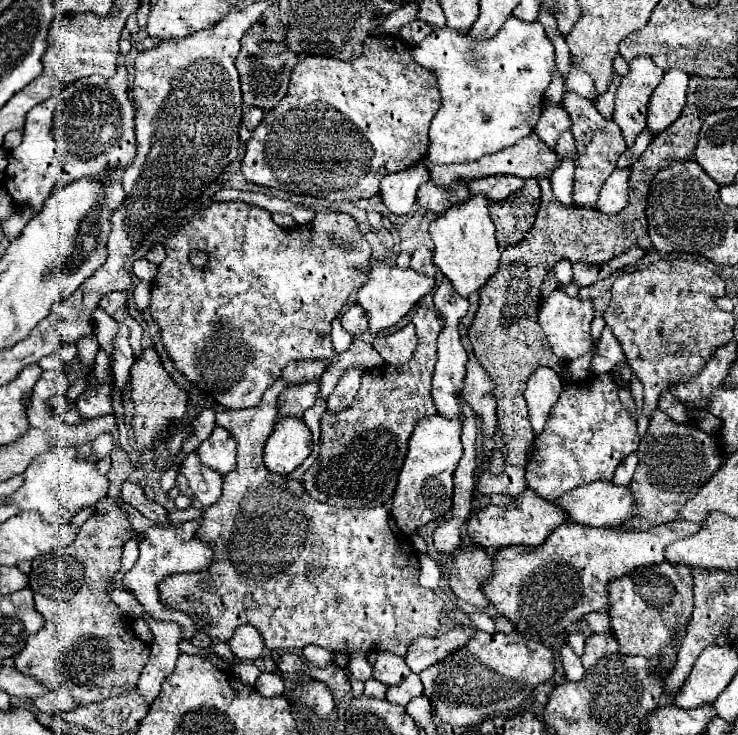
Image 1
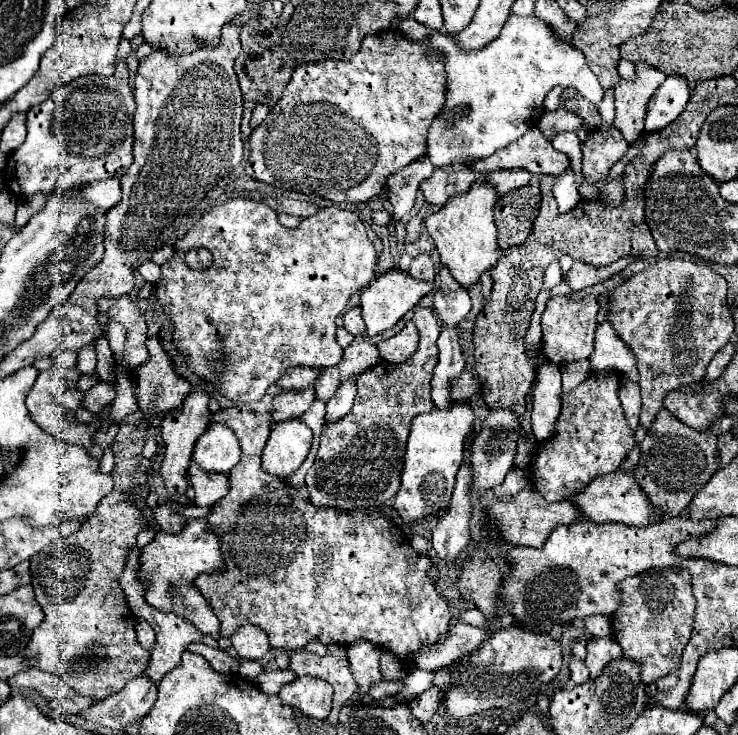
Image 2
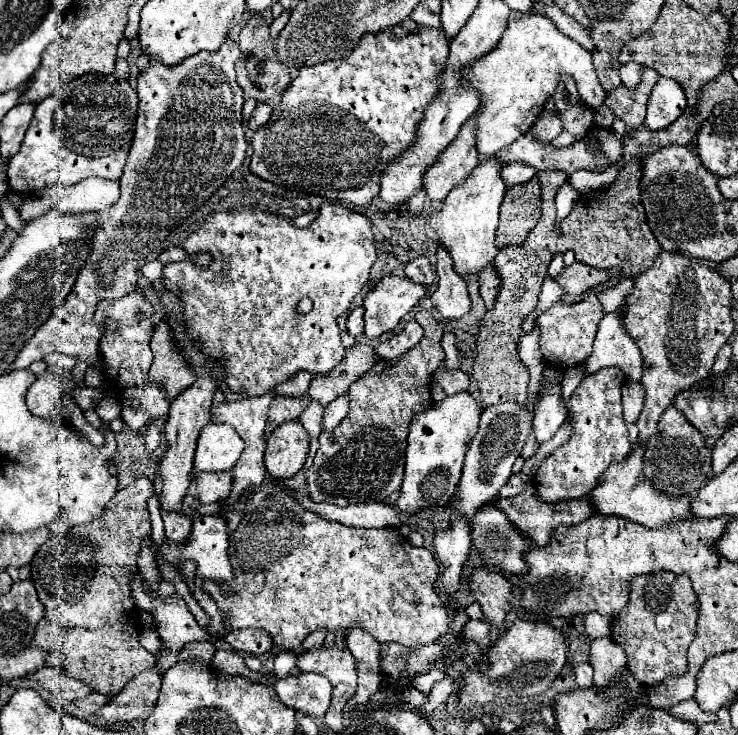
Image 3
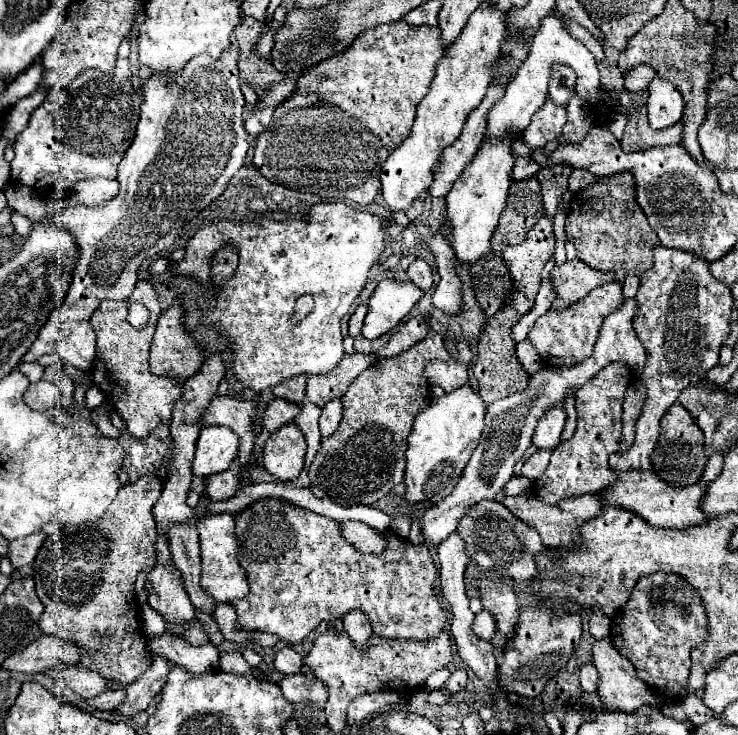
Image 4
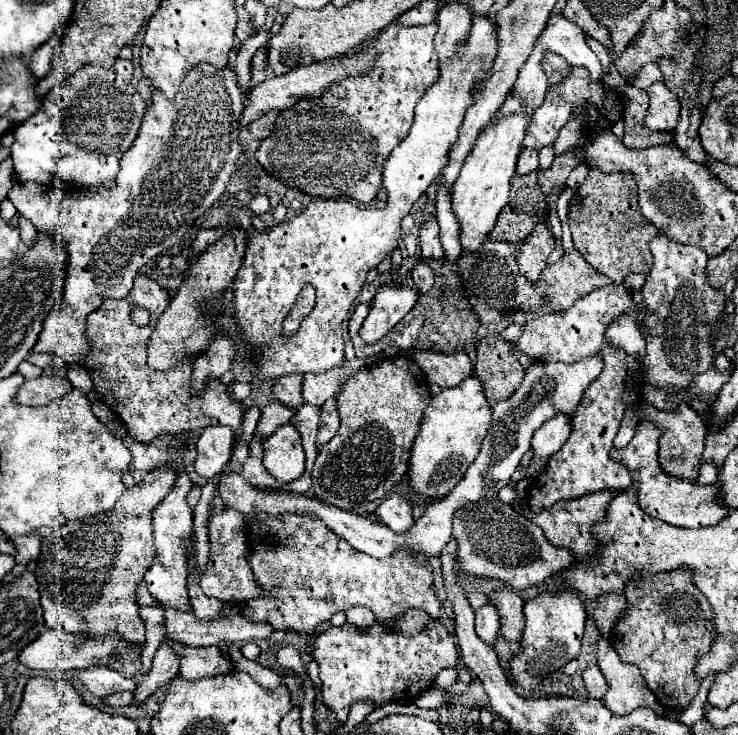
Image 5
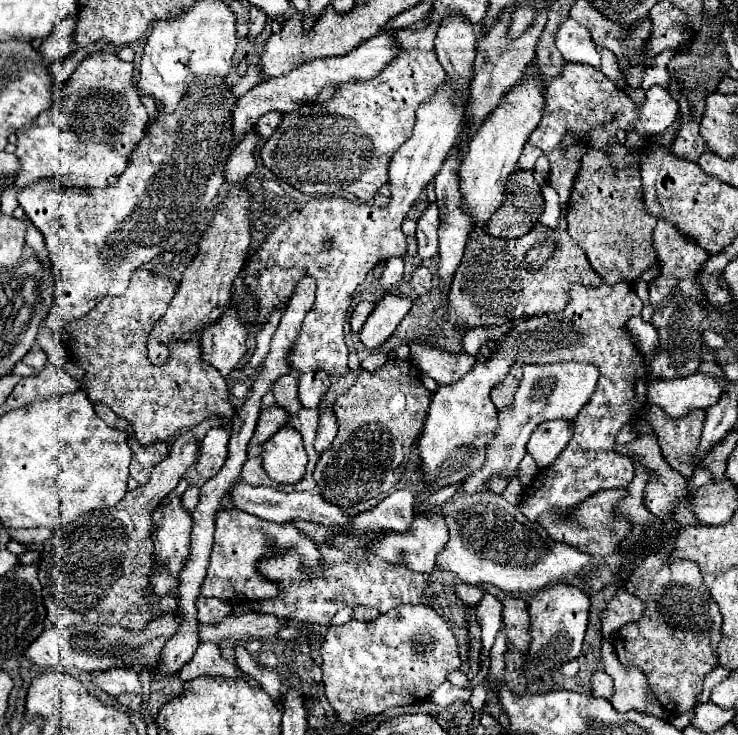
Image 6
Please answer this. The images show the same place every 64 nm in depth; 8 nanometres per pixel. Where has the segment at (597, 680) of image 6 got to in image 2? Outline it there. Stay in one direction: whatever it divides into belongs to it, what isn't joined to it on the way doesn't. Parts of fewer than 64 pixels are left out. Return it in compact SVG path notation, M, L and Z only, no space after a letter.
M572 656L572 658L570 658L568 668L570 668L570 678L572 678L572 682L574 682L574 684L584 684L584 682L590 678L588 668L584 666L584 662L582 662L582 660L576 660L576 656Z

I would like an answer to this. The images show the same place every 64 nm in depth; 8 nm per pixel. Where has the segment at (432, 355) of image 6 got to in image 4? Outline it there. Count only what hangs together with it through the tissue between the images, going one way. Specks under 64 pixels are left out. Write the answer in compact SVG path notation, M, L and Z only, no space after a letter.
M459 343L458 358L450 358L448 362L430 362L424 370L428 382L434 386L442 386L444 392L452 392L468 382L468 367L472 362L473 353L470 344Z

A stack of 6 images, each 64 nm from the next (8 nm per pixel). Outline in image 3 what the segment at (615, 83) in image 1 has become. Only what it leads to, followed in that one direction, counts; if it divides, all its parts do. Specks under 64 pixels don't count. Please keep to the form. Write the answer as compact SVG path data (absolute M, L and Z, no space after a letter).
M600 106L600 108L596 110L594 124L596 124L596 126L600 126L600 128L610 128L610 126L612 126L612 122L614 122L614 114L612 114L612 110L610 110L610 108L606 108L606 106Z

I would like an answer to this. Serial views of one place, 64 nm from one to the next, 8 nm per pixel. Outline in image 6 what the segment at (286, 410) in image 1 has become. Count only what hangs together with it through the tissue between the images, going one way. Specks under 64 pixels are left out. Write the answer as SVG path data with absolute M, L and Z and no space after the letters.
M268 406L260 412L254 436L252 436L252 444L264 444L274 432L278 432L280 426L284 426L288 422L288 412L284 414L280 406Z

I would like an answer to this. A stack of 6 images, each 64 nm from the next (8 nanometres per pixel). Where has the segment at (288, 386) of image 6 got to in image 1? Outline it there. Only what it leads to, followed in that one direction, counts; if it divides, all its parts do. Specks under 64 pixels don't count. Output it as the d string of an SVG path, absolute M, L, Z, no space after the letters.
M326 360L288 362L288 366L282 370L282 378L288 384L302 384L302 382L310 382L310 380L320 380L326 366L328 366Z

